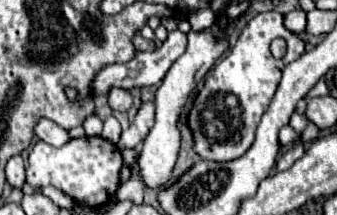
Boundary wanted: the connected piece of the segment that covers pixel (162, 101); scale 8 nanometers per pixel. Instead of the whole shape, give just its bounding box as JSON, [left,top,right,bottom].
[138,25,228,189]

